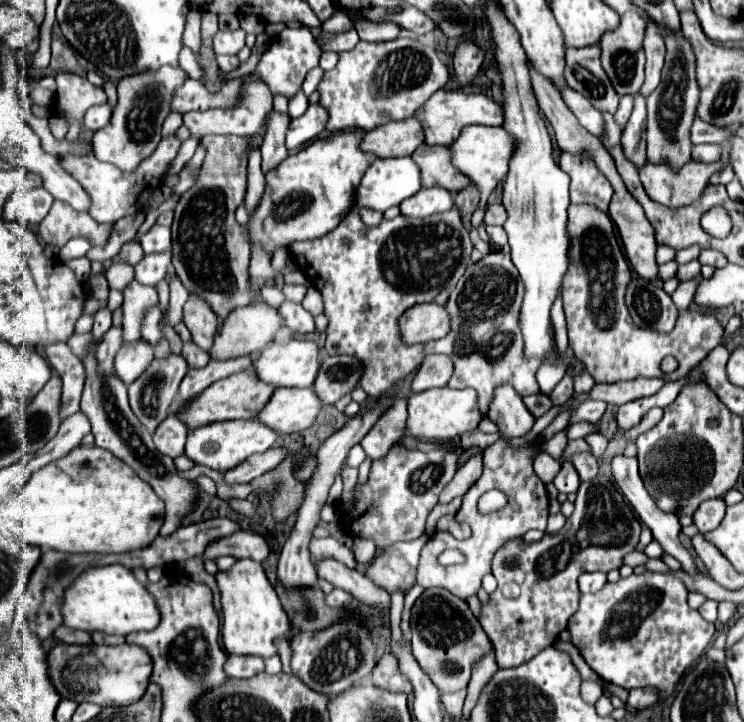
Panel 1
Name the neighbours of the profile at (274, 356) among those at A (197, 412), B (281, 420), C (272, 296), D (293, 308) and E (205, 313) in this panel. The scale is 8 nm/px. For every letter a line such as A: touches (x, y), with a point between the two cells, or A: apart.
A: touches (262, 379)
B: touches (293, 387)
C: apart
D: touches (299, 335)
E: apart

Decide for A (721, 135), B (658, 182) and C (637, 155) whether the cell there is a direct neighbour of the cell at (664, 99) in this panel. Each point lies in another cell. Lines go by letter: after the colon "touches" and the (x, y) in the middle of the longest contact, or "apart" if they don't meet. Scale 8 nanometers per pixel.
A: touches (690, 130)
B: touches (668, 163)
C: touches (645, 129)

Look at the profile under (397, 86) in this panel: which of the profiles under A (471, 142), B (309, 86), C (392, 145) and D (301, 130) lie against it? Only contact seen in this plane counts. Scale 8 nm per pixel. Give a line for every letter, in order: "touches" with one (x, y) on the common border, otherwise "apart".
A: apart
B: touches (320, 81)
C: touches (387, 122)
D: touches (328, 114)

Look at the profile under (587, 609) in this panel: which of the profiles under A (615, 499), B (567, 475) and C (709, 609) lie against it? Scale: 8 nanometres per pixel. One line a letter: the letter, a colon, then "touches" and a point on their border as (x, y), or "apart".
A: touches (575, 610)
B: apart
C: touches (703, 617)

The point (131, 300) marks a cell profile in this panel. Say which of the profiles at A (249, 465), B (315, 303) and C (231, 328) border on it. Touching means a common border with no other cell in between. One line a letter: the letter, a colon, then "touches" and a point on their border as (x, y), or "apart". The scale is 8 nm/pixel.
A: apart
B: apart
C: apart

